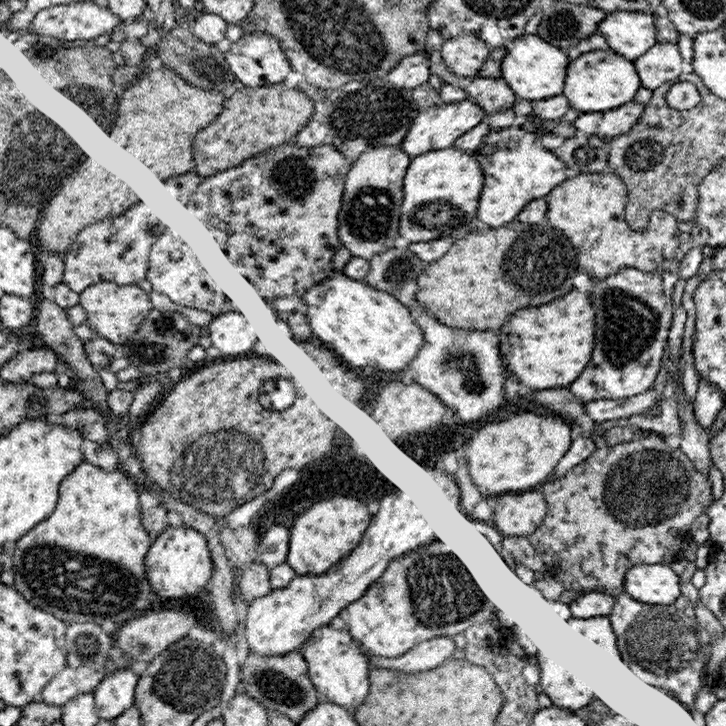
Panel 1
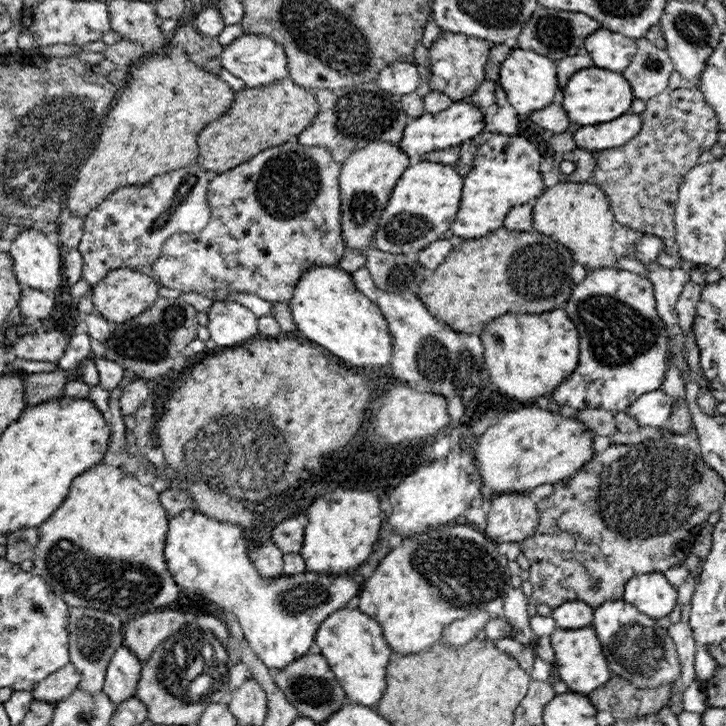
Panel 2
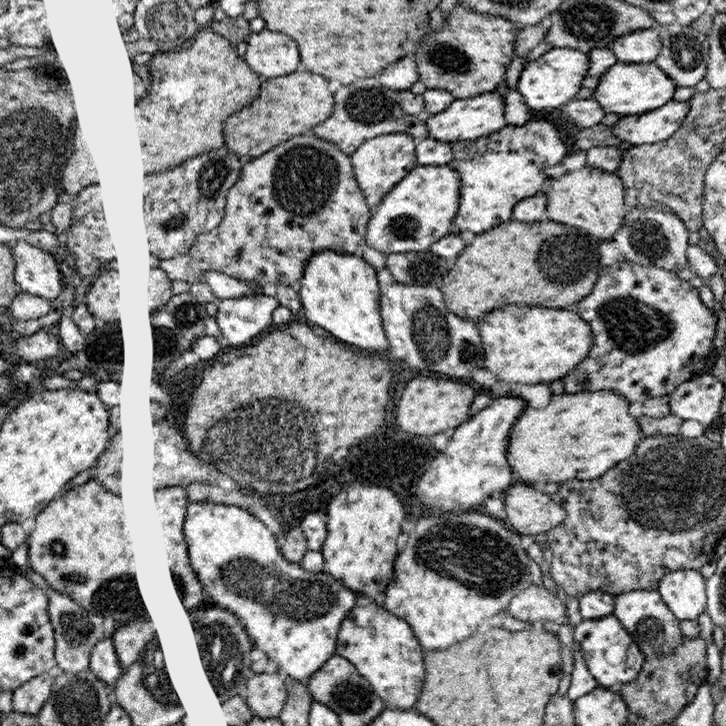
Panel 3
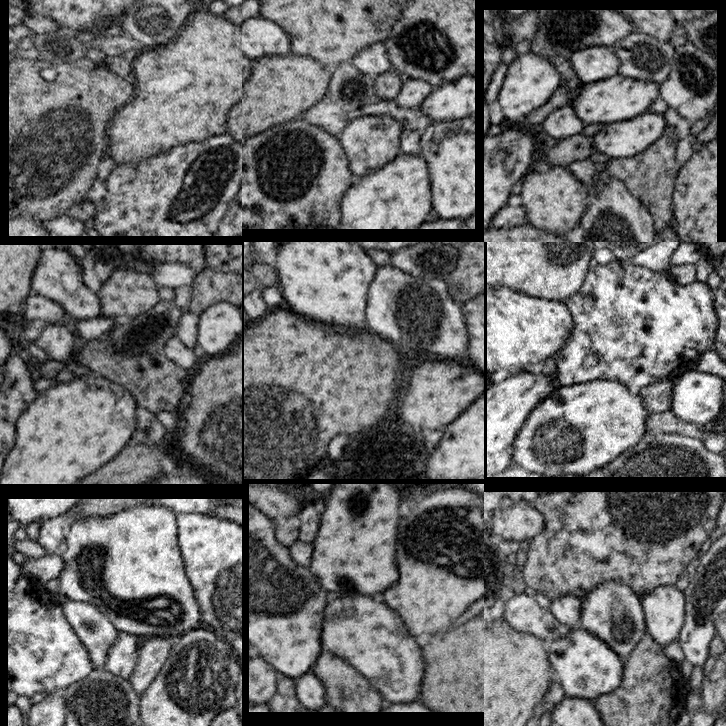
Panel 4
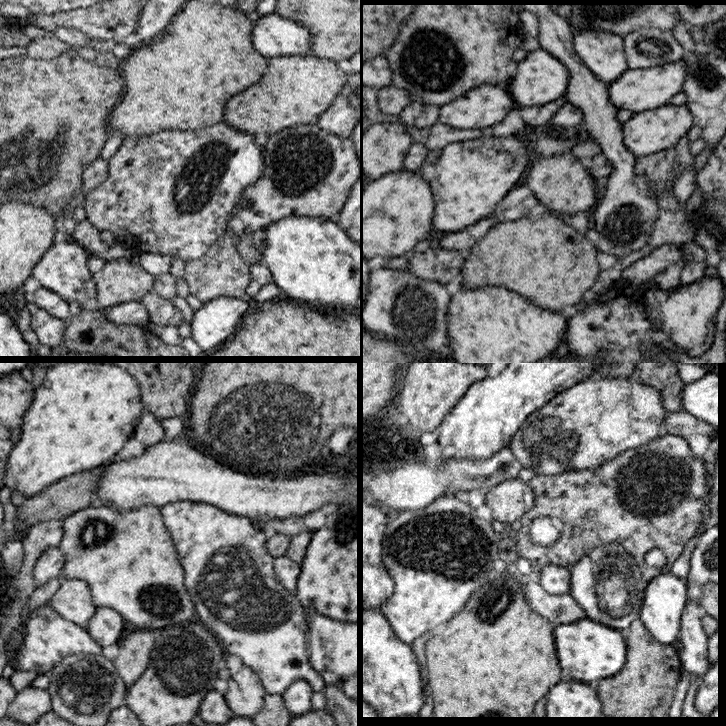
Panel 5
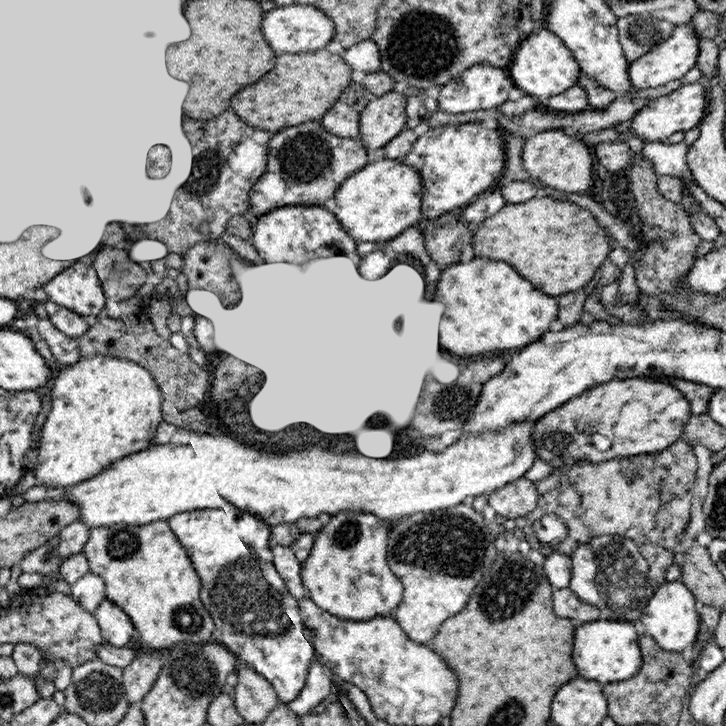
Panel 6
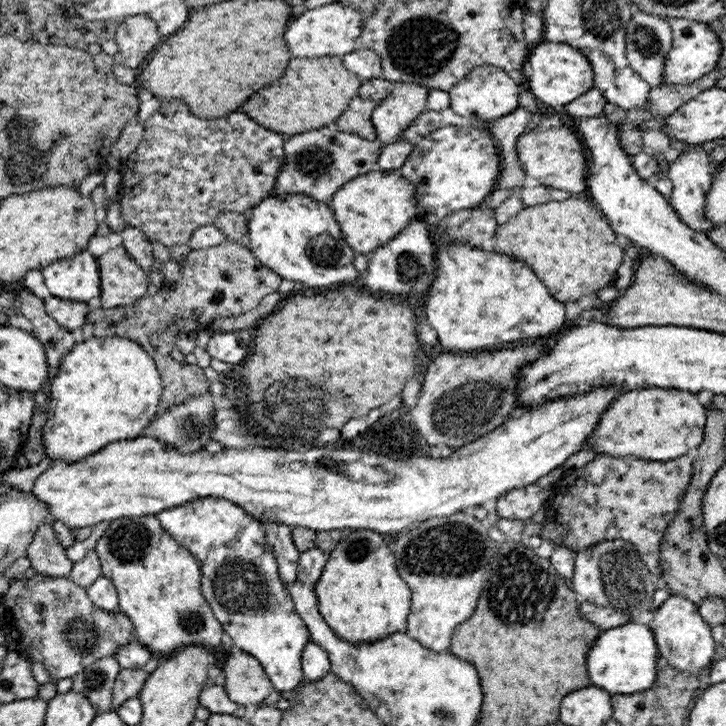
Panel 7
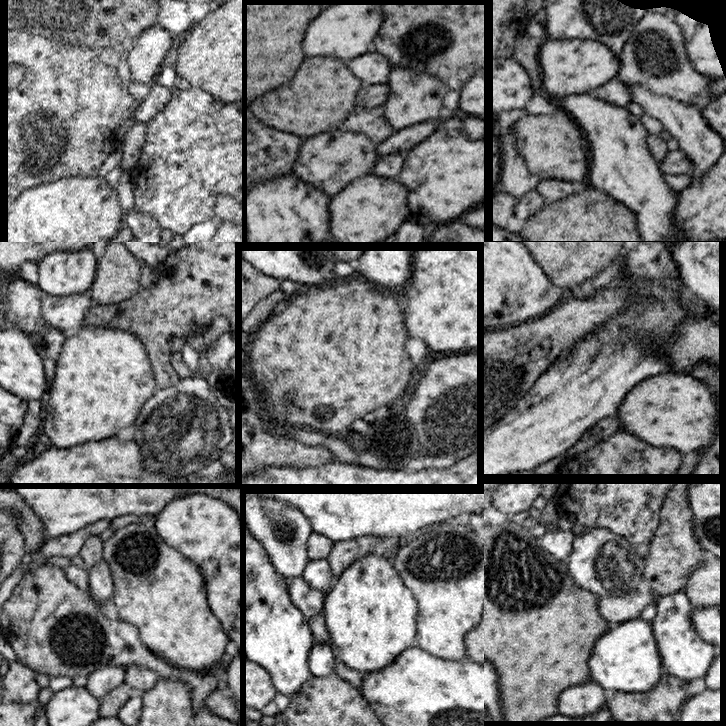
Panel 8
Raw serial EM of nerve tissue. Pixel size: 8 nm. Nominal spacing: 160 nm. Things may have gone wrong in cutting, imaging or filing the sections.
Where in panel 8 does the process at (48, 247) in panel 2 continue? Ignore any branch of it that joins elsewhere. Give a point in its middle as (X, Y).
(66, 273)

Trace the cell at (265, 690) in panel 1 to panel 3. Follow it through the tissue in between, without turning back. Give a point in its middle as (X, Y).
(338, 684)

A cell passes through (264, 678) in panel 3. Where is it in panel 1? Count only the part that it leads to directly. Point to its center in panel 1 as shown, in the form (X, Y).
(246, 721)

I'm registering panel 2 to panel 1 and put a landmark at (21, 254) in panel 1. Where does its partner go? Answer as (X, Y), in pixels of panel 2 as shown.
(32, 243)

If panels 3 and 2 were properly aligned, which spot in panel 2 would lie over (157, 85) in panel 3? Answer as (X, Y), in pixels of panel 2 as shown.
(133, 90)

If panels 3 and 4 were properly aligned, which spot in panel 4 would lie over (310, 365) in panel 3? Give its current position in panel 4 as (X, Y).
(295, 363)

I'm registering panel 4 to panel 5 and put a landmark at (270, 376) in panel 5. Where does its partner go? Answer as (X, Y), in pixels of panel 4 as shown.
(278, 371)

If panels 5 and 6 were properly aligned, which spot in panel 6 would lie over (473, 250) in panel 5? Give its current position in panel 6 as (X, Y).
(468, 237)

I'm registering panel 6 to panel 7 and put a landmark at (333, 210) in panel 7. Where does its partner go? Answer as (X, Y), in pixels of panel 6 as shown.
(328, 202)

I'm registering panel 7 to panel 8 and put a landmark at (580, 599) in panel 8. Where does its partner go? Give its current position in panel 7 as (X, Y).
(586, 604)

